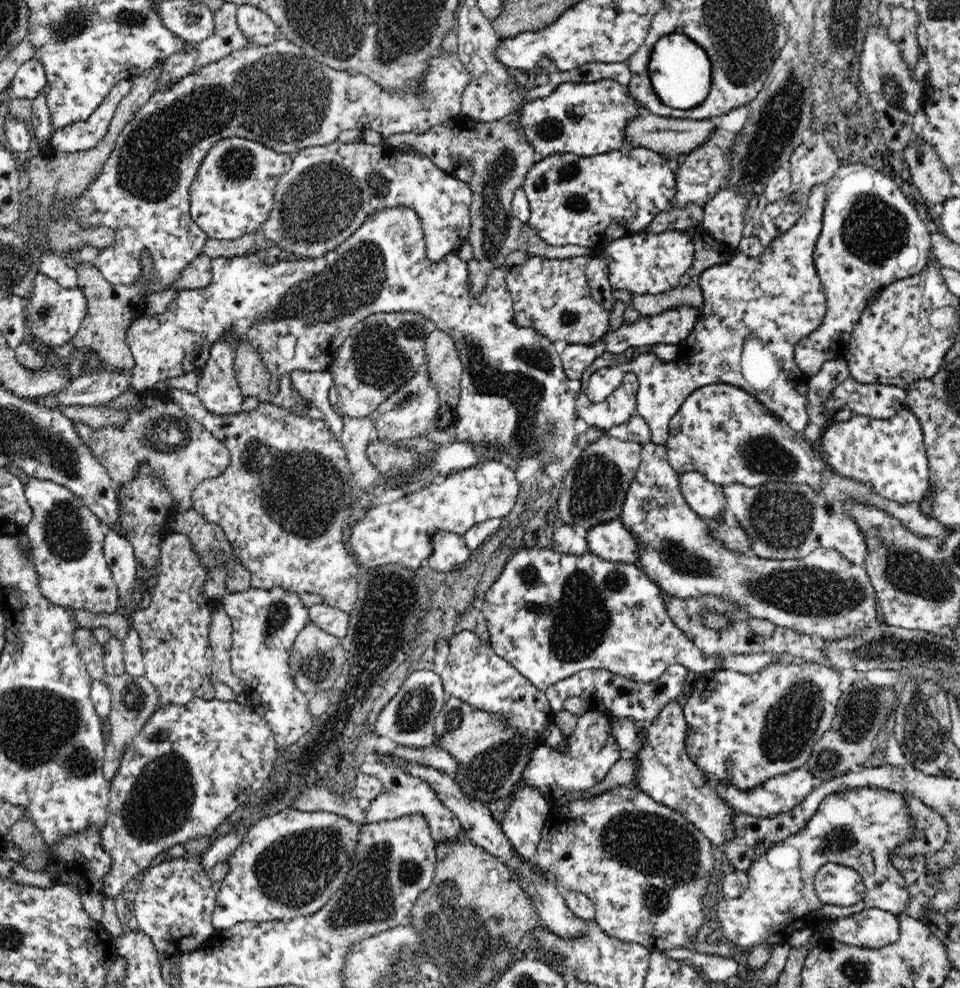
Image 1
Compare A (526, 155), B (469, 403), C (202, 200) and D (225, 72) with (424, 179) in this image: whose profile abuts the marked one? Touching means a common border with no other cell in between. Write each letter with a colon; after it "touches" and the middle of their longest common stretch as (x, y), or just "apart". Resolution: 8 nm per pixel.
A: touches (469, 209)
B: touches (379, 209)
C: touches (274, 190)
D: touches (318, 145)

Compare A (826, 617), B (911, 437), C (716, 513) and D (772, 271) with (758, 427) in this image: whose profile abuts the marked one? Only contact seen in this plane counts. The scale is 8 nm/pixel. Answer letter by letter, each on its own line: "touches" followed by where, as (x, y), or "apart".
A: touches (669, 460)
B: touches (818, 457)
C: touches (704, 476)
D: touches (741, 389)

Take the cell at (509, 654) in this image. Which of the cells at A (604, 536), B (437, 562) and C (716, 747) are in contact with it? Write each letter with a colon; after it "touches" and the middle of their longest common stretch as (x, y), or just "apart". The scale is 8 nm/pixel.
A: touches (609, 559)
B: apart
C: touches (712, 670)

